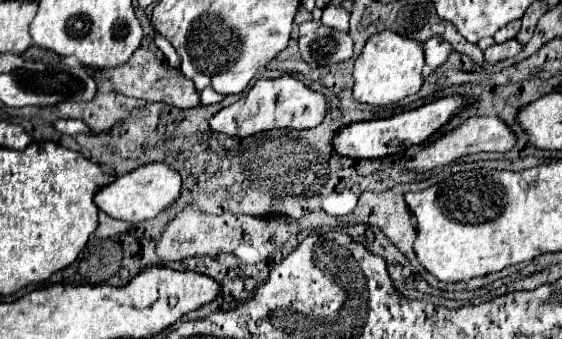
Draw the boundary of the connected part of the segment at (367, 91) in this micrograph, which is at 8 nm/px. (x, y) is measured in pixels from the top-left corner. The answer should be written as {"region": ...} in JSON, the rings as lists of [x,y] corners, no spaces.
{"region":[[[391,30],[375,34],[365,42],[361,54],[355,60],[353,86],[351,86],[353,100],[371,106],[385,106],[417,94],[423,84],[423,76],[421,76],[423,64],[425,60],[423,60],[421,42],[413,42],[411,38],[401,38]]]}

